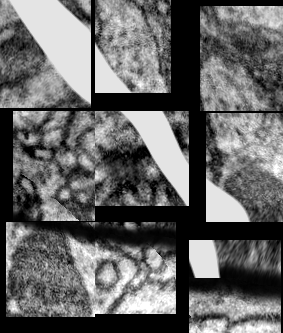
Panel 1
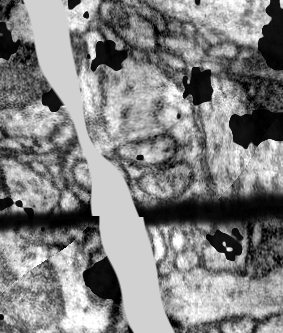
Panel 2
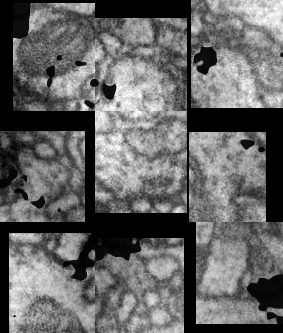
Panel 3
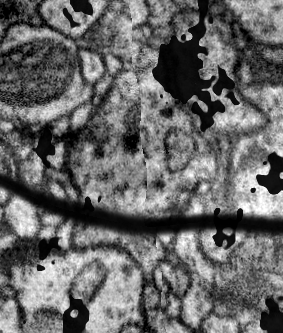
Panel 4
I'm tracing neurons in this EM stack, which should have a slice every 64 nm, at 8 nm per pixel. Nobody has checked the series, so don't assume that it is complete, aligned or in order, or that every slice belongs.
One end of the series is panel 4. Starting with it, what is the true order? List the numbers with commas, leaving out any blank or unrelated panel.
4, 3, 2, 1

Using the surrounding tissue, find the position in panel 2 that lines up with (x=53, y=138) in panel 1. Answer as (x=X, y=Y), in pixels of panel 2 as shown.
(x=55, y=156)

